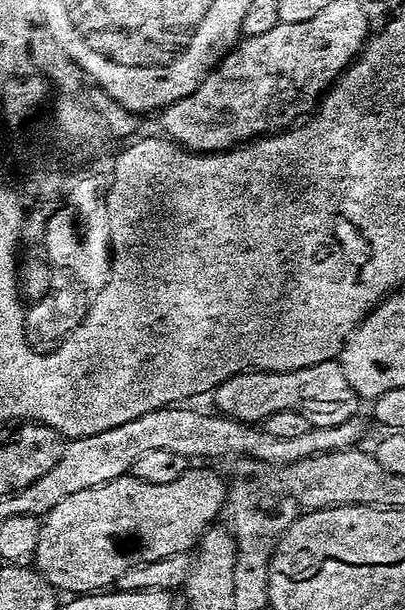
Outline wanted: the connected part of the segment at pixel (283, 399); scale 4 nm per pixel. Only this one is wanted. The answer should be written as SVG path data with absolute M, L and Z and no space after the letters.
M337 361L284 373L246 369L218 385L212 392L211 398L218 407L214 408L222 416L236 419L246 425L253 425L256 419L257 422L264 421L271 413L282 410L297 411L313 421L348 423L353 419L352 415L359 406L359 400L353 394L351 385L347 385L343 369Z

